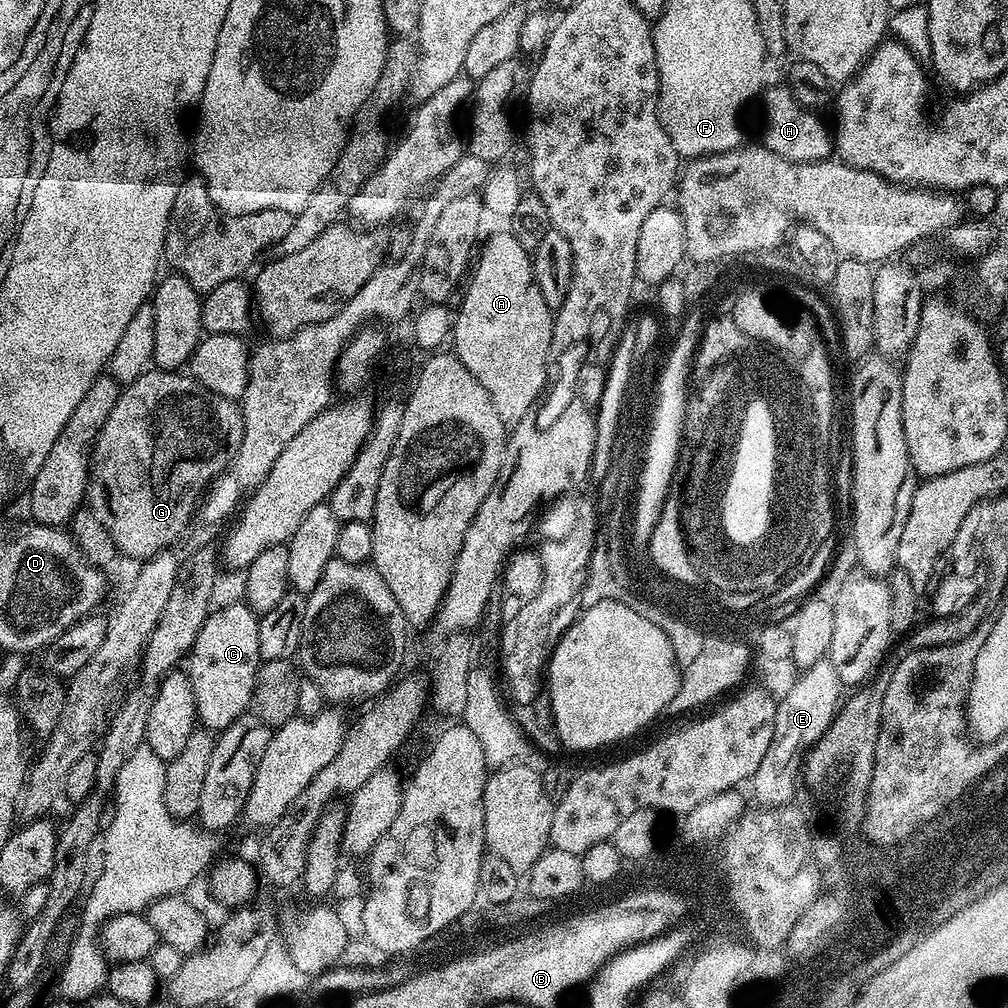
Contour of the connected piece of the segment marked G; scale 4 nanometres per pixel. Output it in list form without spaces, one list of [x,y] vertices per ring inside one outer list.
[[[149,370],[143,372],[133,384],[127,385],[121,391],[114,410],[110,410],[110,418],[106,418],[106,426],[102,426],[90,453],[90,487],[86,497],[87,507],[91,508],[98,518],[98,522],[102,522],[102,526],[106,526],[106,530],[110,530],[110,538],[114,538],[117,553],[124,555],[125,552],[130,559],[143,562],[164,549],[171,549],[174,545],[172,543],[187,530],[192,515],[194,517],[197,515],[198,505],[208,491],[209,485],[231,465],[242,444],[242,436],[243,414],[241,405],[237,401],[227,400],[210,390],[206,390],[206,386],[202,386],[197,380],[192,379],[191,375],[181,374],[176,370]]]

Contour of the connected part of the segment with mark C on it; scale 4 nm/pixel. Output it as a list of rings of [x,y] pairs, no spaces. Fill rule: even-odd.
[[[224,604],[212,610],[198,630],[197,640],[186,657],[190,686],[194,686],[196,719],[209,730],[229,728],[239,716],[249,711],[254,678],[260,669],[257,613],[247,604]],[[188,664],[188,665],[187,665]]]

